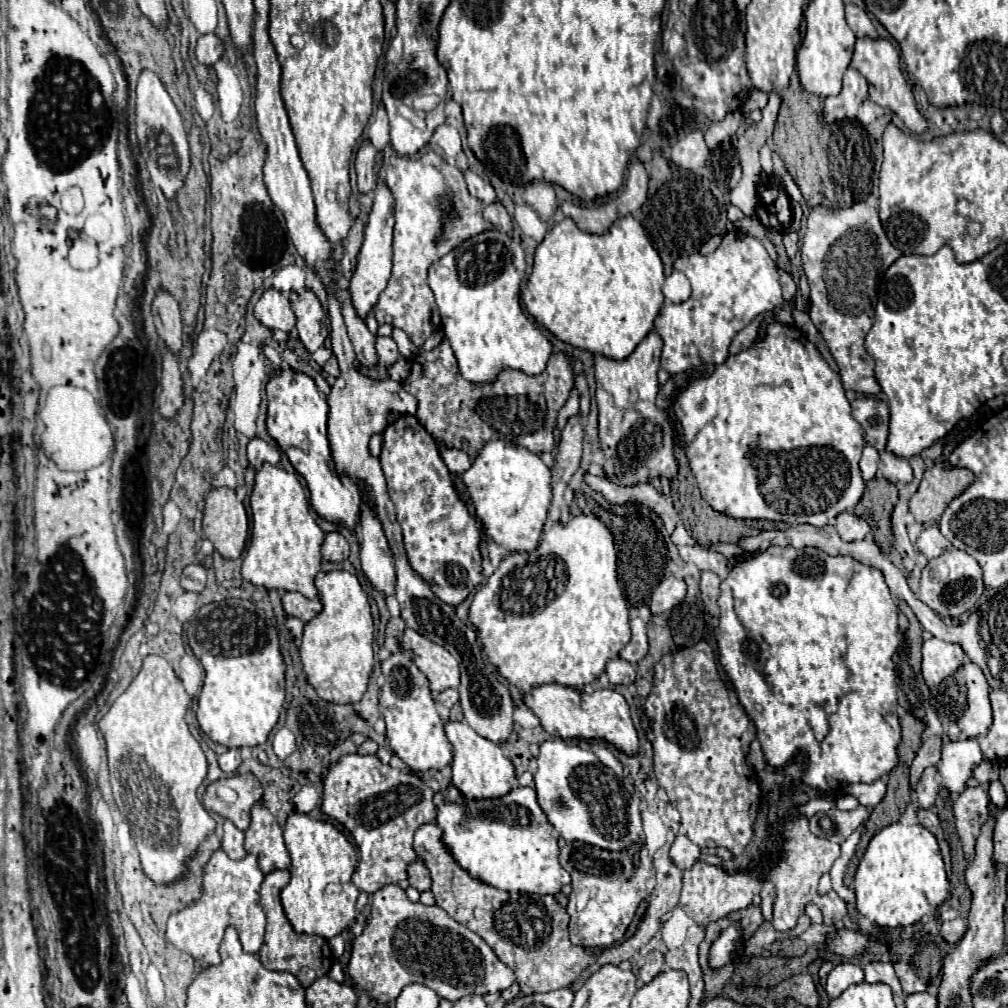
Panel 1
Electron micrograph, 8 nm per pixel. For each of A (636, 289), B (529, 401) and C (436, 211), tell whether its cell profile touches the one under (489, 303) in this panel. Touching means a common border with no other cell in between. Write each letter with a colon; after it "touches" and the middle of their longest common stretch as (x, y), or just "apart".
A: touches (527, 314)
B: touches (497, 374)
C: touches (441, 257)

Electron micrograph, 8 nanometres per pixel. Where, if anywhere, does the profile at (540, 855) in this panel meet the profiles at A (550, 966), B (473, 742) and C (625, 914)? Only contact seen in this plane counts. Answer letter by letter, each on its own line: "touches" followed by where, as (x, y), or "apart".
A: touches (478, 877)
B: touches (481, 798)
C: touches (563, 867)

